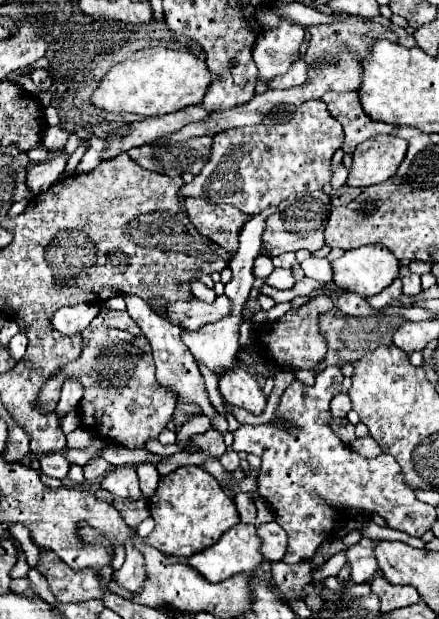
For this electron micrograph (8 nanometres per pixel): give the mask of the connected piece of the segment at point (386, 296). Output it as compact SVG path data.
M396 279L388 289L384 289L382 293L378 293L376 297L370 297L366 299L366 303L372 307L372 309L384 309L384 307L390 307L398 301L398 297L402 295L402 289L400 289L400 279Z

